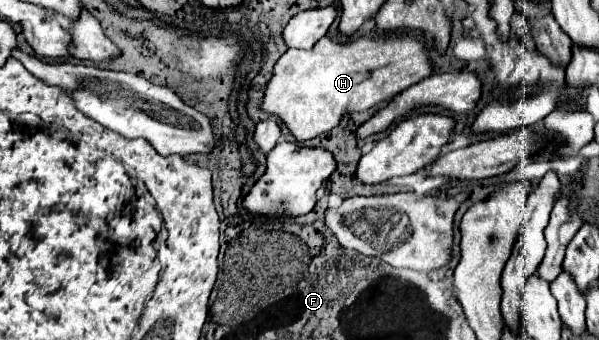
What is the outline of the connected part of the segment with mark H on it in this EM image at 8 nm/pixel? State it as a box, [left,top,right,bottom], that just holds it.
[260,33,430,143]

